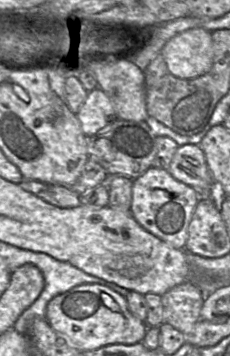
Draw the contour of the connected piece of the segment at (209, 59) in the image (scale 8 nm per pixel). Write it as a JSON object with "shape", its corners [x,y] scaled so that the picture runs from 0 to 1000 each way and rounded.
{"shape":[[[835,79],[748,104],[700,140],[735,199],[783,222],[839,222],[913,199],[926,180],[917,90]]]}

